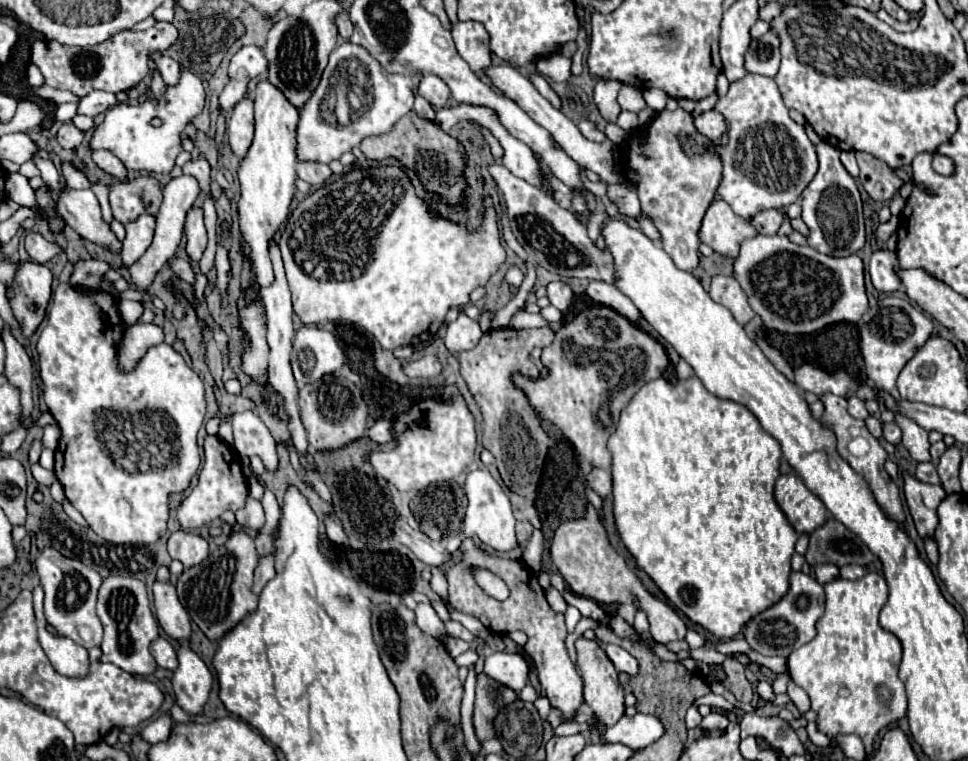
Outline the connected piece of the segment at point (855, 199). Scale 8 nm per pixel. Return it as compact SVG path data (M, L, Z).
M820 141L816 145L818 153L818 173L810 181L810 185L800 195L802 205L802 221L808 227L806 243L816 251L830 255L830 257L848 257L858 253L864 243L864 217L862 217L862 201L854 179L848 175L844 165L840 163L840 149L832 147L830 143Z

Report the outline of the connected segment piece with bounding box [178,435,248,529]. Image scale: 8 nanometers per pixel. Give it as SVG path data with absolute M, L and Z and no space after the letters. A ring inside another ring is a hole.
M208 435L204 441L204 455L206 457L204 457L204 467L198 475L198 485L192 489L192 493L178 507L178 519L180 519L182 529L198 529L202 525L210 525L226 509L230 509L230 511L240 509L248 497L248 487L246 487L248 481L242 473L238 457L230 449L230 445L226 445L218 437Z

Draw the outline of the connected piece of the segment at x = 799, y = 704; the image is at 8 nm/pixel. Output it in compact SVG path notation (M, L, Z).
M791 679L788 683L787 694L801 714L810 710L810 699L807 693Z

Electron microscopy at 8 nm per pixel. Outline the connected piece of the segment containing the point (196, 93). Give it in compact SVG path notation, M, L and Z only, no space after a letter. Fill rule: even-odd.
M182 71L182 79L178 83L178 87L166 87L166 103L158 103L156 99L150 99L146 103L140 105L114 105L110 107L110 111L106 111L106 119L94 127L92 139L90 139L90 149L98 151L98 149L106 149L110 153L114 153L126 169L130 171L154 171L154 173L170 173L174 167L174 159L178 157L178 153L182 151L182 139L180 135L184 133L186 125L192 123L194 117L198 117L204 109L204 87L202 81L190 73L190 71ZM158 117L162 119L160 127L154 127L150 121Z

